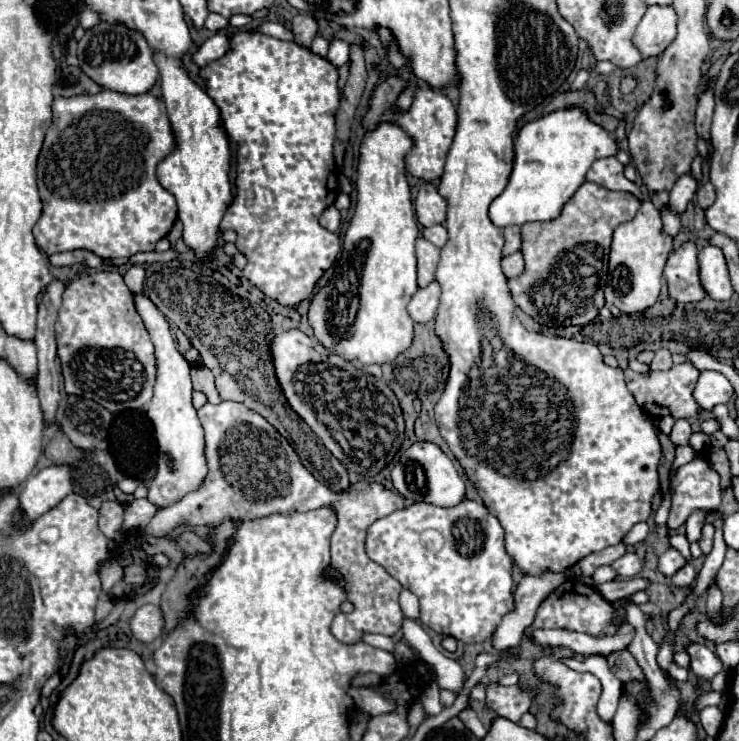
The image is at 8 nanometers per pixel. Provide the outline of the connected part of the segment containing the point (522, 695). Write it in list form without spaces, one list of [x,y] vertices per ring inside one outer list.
[[[491,682],[487,684],[485,706],[491,708],[501,718],[519,722],[521,716],[529,710],[533,694],[535,692],[523,692],[519,686],[499,686]]]

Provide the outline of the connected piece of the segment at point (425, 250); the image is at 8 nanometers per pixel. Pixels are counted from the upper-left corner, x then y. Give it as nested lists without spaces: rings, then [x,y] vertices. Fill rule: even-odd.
[[[417,238],[417,280],[419,288],[425,288],[435,278],[435,268],[439,264],[439,248],[435,244],[427,242],[425,238]]]

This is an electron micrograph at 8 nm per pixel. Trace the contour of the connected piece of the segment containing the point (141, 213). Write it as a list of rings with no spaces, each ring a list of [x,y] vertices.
[[[101,90],[95,96],[71,96],[71,98],[53,100],[53,124],[51,124],[49,132],[45,134],[45,144],[43,144],[43,150],[39,154],[39,164],[37,164],[37,184],[39,184],[39,196],[41,196],[41,202],[43,202],[43,214],[35,224],[37,246],[49,256],[57,254],[57,252],[65,252],[65,250],[85,248],[85,250],[95,252],[103,260],[105,258],[123,258],[123,256],[133,256],[137,252],[155,250],[155,244],[169,234],[169,230],[173,228],[173,222],[177,218],[175,196],[169,194],[165,188],[161,188],[159,182],[157,182],[157,176],[155,176],[157,164],[173,150],[173,146],[175,146],[175,140],[173,140],[173,132],[171,132],[171,126],[169,126],[165,104],[163,104],[163,100],[159,100],[151,94],[123,96],[119,92]]]

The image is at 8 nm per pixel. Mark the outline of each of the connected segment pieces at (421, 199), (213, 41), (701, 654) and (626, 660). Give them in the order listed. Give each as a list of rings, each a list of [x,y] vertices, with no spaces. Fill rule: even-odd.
[[[423,184],[417,192],[417,198],[415,198],[417,222],[423,228],[443,224],[445,222],[445,210],[447,210],[447,202],[445,202],[445,198],[439,196],[437,188],[433,184]]]
[[[213,34],[205,44],[201,44],[193,56],[195,64],[199,64],[201,68],[207,66],[209,62],[225,56],[229,52],[229,36],[227,34]],[[223,46],[225,46],[225,52],[223,52]]]
[[[691,644],[687,648],[691,656],[691,670],[699,680],[711,680],[717,672],[723,670],[723,662],[703,644]]]
[[[627,650],[611,654],[611,656],[607,656],[607,660],[609,660],[611,672],[613,672],[621,682],[627,682],[627,680],[645,680],[645,674],[641,672],[639,664],[635,662],[635,658],[633,658]]]

